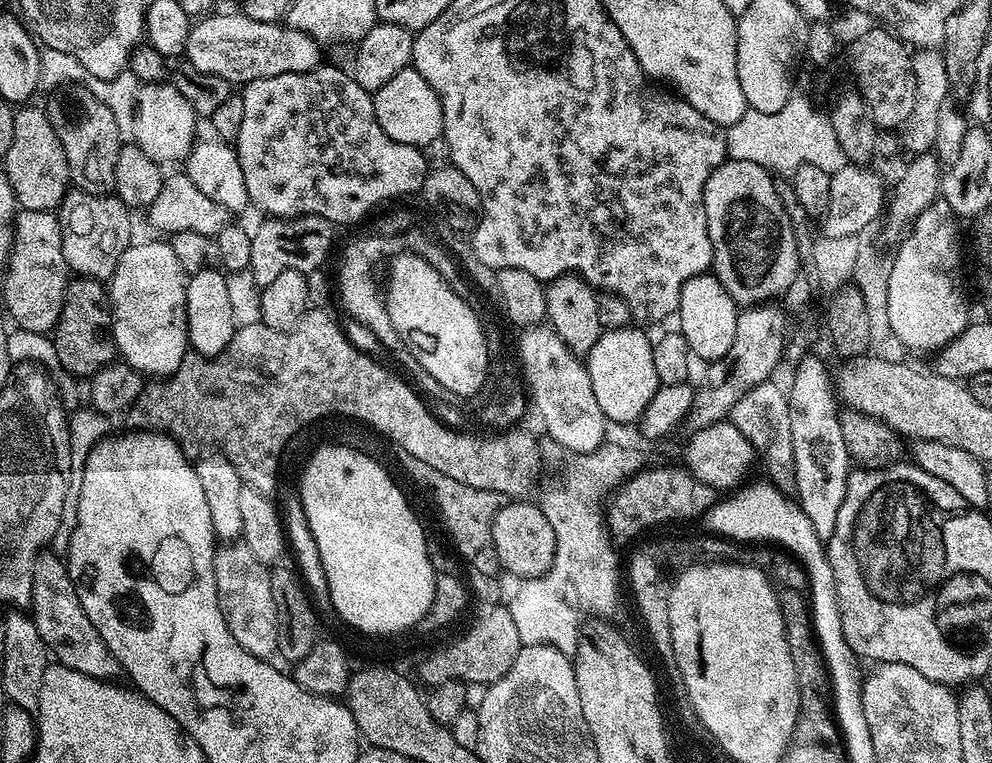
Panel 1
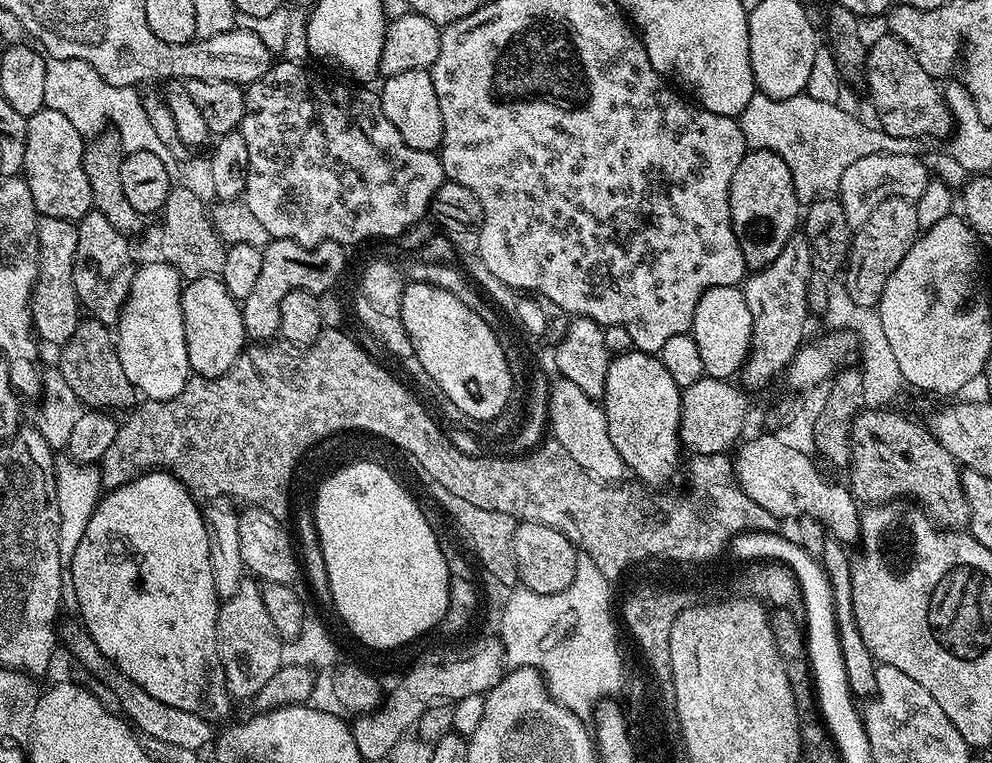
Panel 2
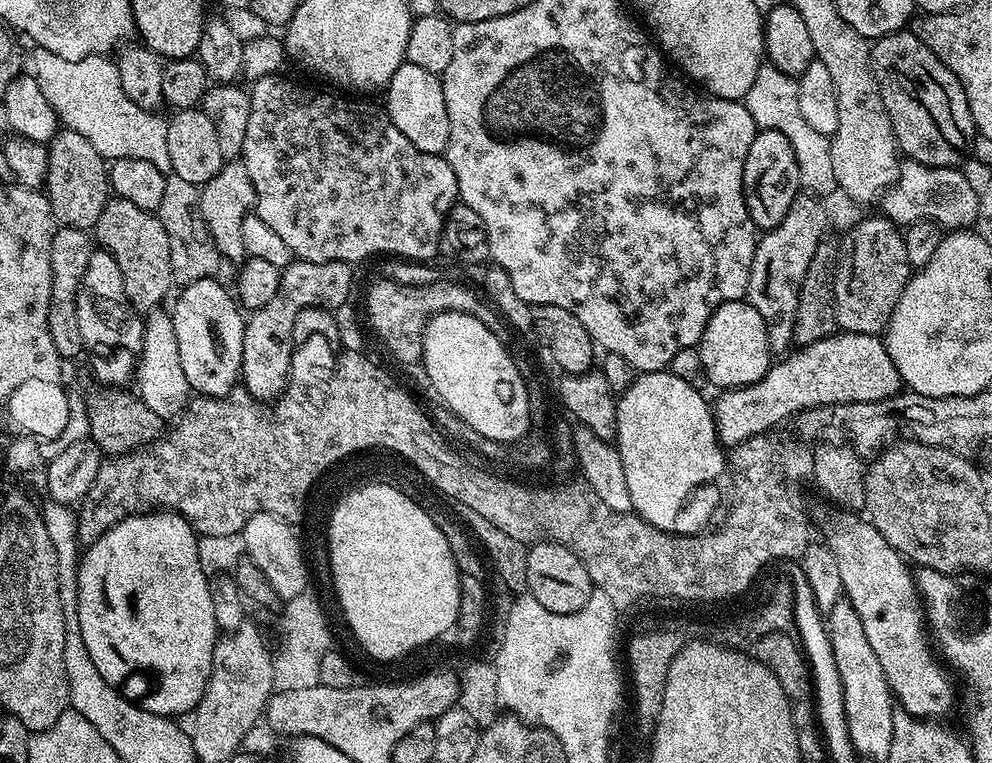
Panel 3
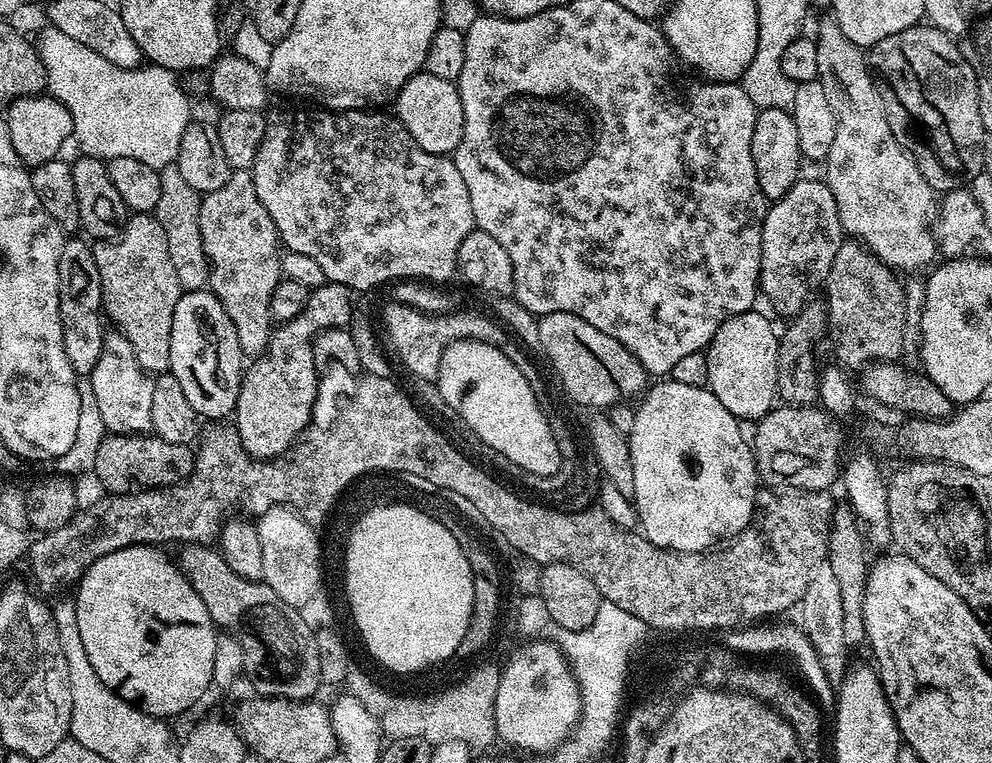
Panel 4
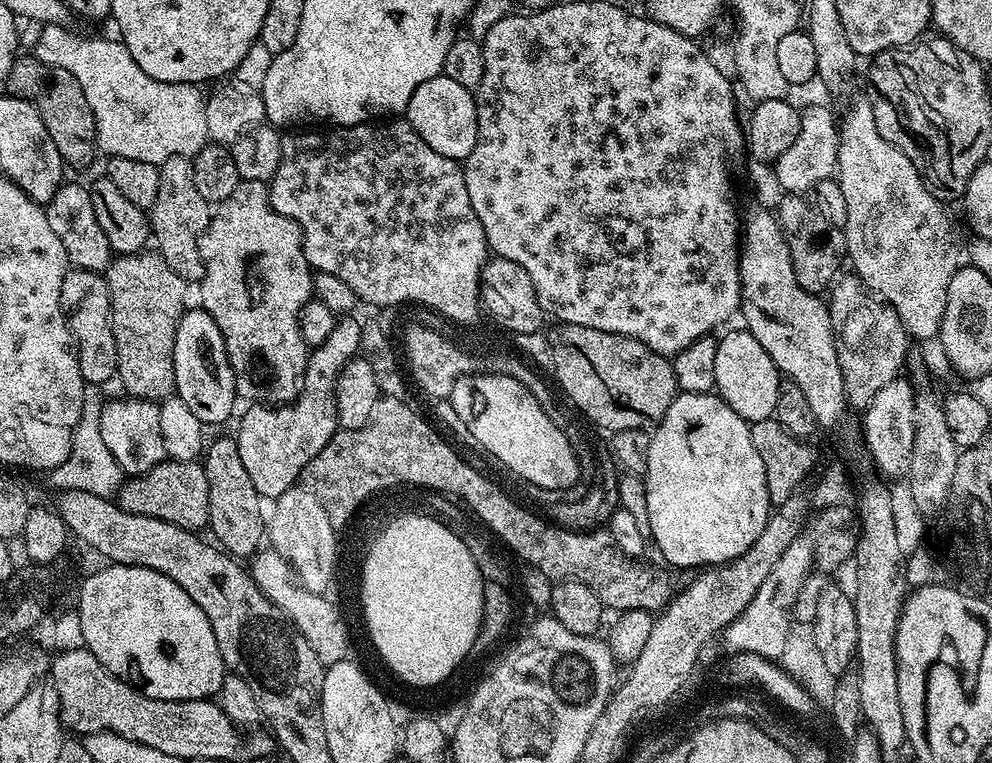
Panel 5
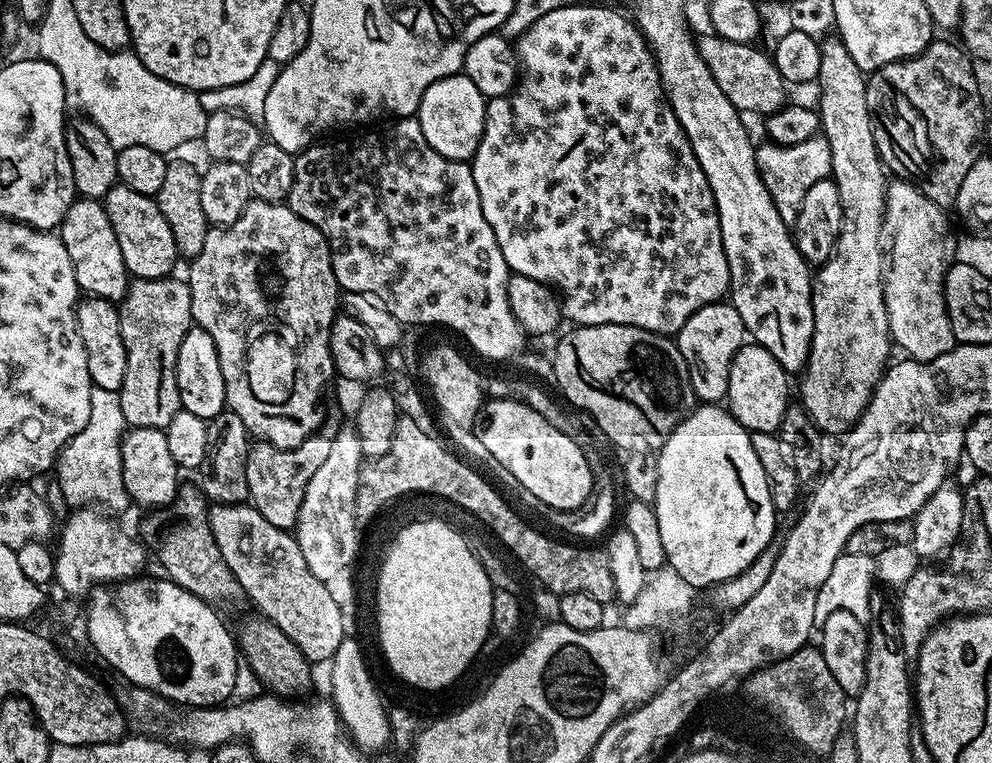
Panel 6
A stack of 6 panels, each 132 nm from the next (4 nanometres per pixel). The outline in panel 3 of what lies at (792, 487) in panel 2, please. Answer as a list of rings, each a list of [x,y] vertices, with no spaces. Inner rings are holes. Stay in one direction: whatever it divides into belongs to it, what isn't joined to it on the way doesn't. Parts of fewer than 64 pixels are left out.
[[[840,510],[836,514],[825,522],[822,540],[834,558],[838,558],[844,596],[850,606],[858,610],[858,618],[862,618],[866,639],[874,654],[878,654],[882,674],[886,674],[895,703],[911,716],[940,718],[936,716],[946,715],[952,703],[955,700],[957,703],[958,692],[956,696],[953,677],[930,643],[926,613],[909,561],[882,538],[871,520],[855,511]]]

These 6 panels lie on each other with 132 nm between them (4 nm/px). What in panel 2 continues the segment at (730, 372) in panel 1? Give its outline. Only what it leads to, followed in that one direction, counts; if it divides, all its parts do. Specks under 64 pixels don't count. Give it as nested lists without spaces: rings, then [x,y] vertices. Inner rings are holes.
[[[793,235],[782,246],[782,254],[765,268],[757,268],[743,281],[746,306],[750,306],[752,341],[738,376],[745,389],[764,388],[791,364],[794,354],[805,343],[804,327],[808,324],[808,279],[812,277],[812,248],[803,235]]]

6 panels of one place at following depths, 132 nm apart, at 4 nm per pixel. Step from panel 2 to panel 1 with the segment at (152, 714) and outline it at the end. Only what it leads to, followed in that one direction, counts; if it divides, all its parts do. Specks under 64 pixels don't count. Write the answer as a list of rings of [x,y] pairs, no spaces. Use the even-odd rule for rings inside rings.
[[[46,552],[36,560],[32,573],[34,587],[31,591],[30,615],[38,628],[39,636],[46,642],[51,657],[67,669],[88,674],[99,680],[117,679],[122,672],[120,663],[106,646],[105,639],[98,633],[97,627],[82,610],[67,563],[59,555]]]

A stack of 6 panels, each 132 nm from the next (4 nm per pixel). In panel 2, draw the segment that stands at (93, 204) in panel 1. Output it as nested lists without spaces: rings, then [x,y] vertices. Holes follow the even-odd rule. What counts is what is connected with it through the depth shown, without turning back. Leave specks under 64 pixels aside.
[[[95,210],[87,212],[76,224],[76,229],[78,230],[78,250],[74,250],[74,274],[72,275],[76,298],[80,301],[81,309],[90,314],[91,319],[115,326],[120,320],[120,310],[124,307],[137,269],[137,265],[132,264],[132,248],[128,245],[129,237],[119,232],[109,219]]]

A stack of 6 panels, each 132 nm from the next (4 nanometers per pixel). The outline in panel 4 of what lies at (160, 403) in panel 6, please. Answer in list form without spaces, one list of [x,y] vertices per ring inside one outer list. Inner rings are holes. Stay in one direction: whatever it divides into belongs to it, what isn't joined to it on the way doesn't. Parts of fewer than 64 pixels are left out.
[[[152,214],[129,215],[115,238],[92,244],[92,253],[100,275],[103,315],[116,323],[113,325],[130,342],[130,350],[134,350],[134,358],[138,358],[145,372],[167,373],[174,306],[178,306],[182,289],[170,263],[170,246],[166,246],[162,226]]]

